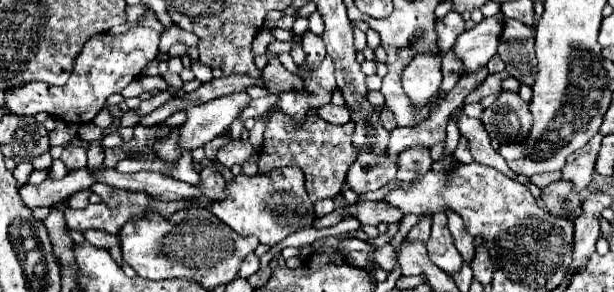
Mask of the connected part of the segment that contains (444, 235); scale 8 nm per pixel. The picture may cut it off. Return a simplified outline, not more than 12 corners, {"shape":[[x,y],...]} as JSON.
{"shape":[[432,215],[426,241],[430,261],[446,273],[462,267],[446,215]]}

